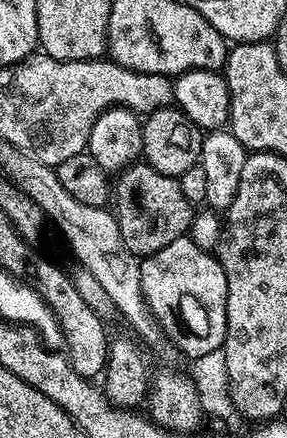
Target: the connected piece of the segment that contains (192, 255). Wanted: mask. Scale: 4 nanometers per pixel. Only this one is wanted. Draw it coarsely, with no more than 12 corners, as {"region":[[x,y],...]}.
{"region":[[189,235],[141,258],[178,353],[222,348],[228,283]]}

